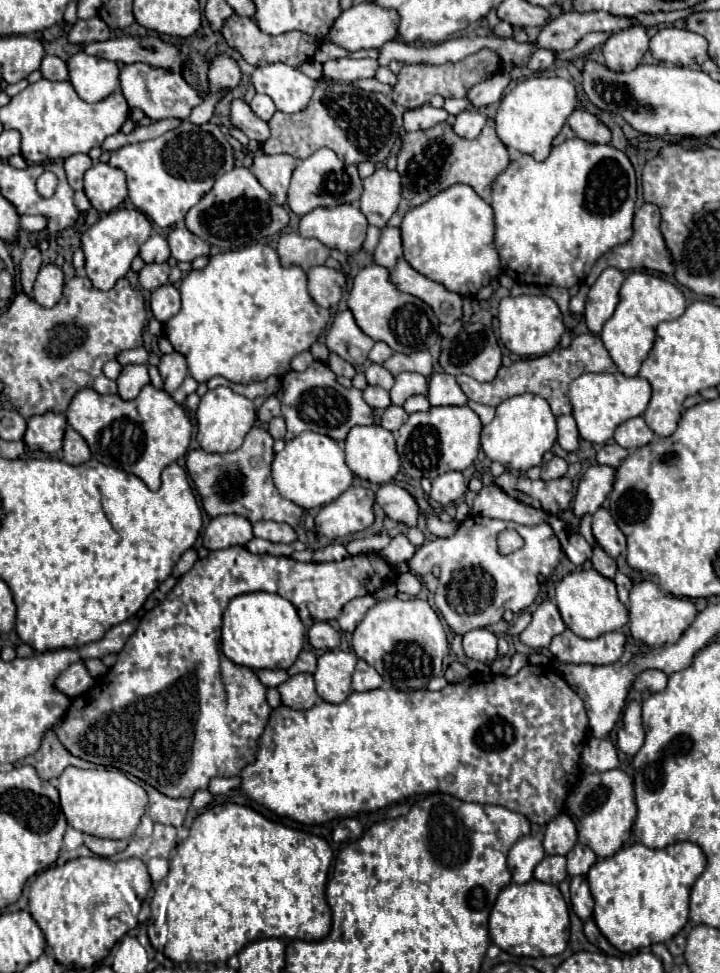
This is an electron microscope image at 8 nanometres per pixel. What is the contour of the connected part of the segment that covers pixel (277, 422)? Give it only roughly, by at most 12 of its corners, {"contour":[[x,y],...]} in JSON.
{"contour":[[282,416],[268,422],[274,440],[284,438],[286,424]]}

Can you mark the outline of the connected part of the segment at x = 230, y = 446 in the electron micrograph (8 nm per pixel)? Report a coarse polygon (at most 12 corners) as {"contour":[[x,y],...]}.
{"contour":[[218,386],[196,410],[206,452],[232,452],[254,426],[252,400]]}

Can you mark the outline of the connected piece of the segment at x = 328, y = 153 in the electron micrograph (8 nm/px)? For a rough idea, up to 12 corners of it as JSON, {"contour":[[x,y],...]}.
{"contour":[[330,150],[300,160],[288,206],[358,204],[362,180]]}

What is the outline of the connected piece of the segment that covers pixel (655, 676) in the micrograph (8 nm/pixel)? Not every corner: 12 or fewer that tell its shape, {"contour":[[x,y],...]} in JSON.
{"contour":[[644,670],[632,688],[638,692],[664,690],[668,676],[662,670]]}

